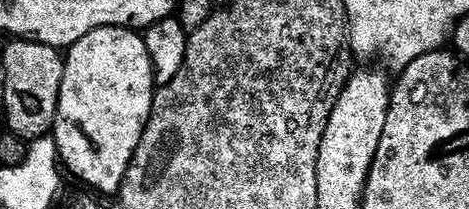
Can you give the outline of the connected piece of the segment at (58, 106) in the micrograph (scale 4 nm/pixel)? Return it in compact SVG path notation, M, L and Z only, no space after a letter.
M97 26L79 38L79 42L68 45L64 53L65 69L61 72L61 84L59 80L55 88L55 119L51 124L51 139L56 145L56 155L63 168L65 163L66 170L85 184L99 183L120 162L121 156L123 160L130 155L137 137L141 135L147 116L147 68L143 63L142 48L142 41L136 31Z

